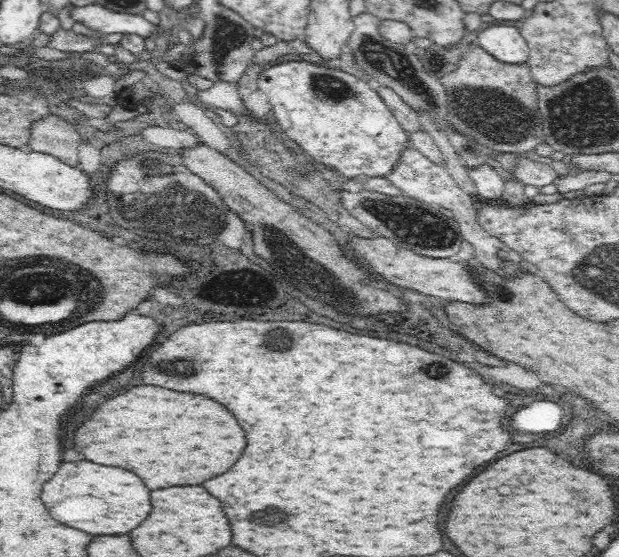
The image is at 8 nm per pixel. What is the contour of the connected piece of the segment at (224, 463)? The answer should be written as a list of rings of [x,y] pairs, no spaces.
[[[133,386],[131,390],[107,398],[93,408],[83,422],[77,422],[71,434],[71,444],[73,450],[85,460],[127,468],[135,472],[149,490],[155,490],[169,486],[195,486],[211,476],[217,476],[219,472],[225,472],[243,450],[243,430],[229,412],[205,396],[171,392],[155,386]]]

